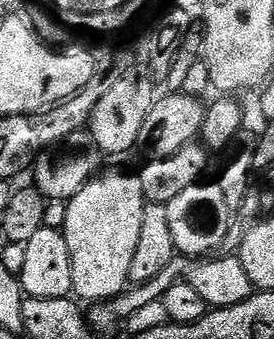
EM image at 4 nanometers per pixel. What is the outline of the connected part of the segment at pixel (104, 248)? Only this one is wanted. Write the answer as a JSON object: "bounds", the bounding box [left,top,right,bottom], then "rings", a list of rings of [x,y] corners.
{"bounds":[64,171,148,301],"rings":[[[104,171],[95,174],[88,185],[65,204],[64,234],[72,257],[73,294],[79,300],[105,301],[126,290],[132,257],[136,257],[136,245],[140,245],[140,225],[148,206],[137,174]]]}

